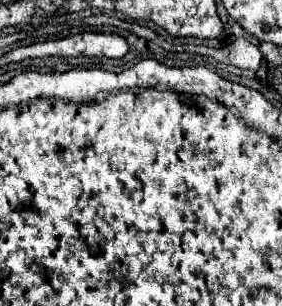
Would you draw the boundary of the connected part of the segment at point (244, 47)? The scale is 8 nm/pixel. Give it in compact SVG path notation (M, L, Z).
M237 39L221 49L211 49L211 47L203 47L203 55L209 55L213 57L215 61L221 61L221 63L229 63L229 65L235 65L235 67L241 67L241 69L259 69L261 65L261 51L249 43L247 39Z

